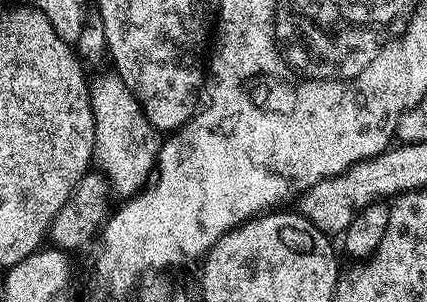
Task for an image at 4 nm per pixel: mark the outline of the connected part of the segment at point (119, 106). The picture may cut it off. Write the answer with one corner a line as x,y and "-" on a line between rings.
111,71
108,73
93,77
89,85
94,115
92,162
94,168
107,180
112,194
126,201
134,198
150,180
158,162
161,135
149,123
139,101
119,75

